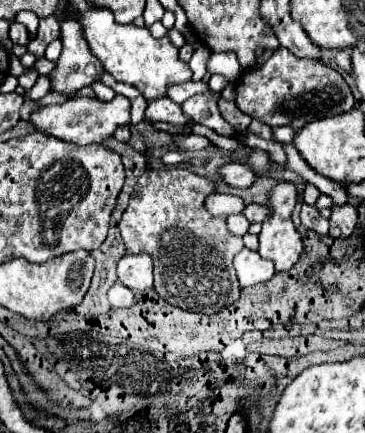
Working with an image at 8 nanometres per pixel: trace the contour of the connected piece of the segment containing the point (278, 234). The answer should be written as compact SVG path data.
M279 180L271 190L269 190L269 202L267 202L267 218L263 220L263 230L259 234L259 254L263 258L269 258L275 264L277 272L289 270L297 260L299 254L303 252L303 242L301 242L301 234L297 232L297 228L293 226L291 214L293 208L297 204L297 188L293 182L287 180Z

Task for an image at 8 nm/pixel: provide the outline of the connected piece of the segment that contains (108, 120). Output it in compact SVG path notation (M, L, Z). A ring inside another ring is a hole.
M117 94L111 102L101 102L95 98L71 98L63 104L57 106L45 106L29 116L29 120L49 136L57 138L67 138L77 144L93 144L93 142L103 142L105 138L113 136L115 128L119 124L129 124L129 100L121 94Z

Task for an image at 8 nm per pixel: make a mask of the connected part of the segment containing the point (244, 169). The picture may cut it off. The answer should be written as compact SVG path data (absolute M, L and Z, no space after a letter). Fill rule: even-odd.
M229 162L229 164L219 166L219 168L217 168L217 176L219 176L225 184L229 184L229 186L233 186L233 188L247 188L247 186L251 186L251 184L255 182L255 178L257 178L249 166L239 164L239 162Z

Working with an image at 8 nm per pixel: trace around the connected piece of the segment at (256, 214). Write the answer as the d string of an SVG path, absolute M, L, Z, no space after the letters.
M247 204L245 210L243 210L243 216L249 222L261 222L265 218L265 206L261 206L261 204Z

